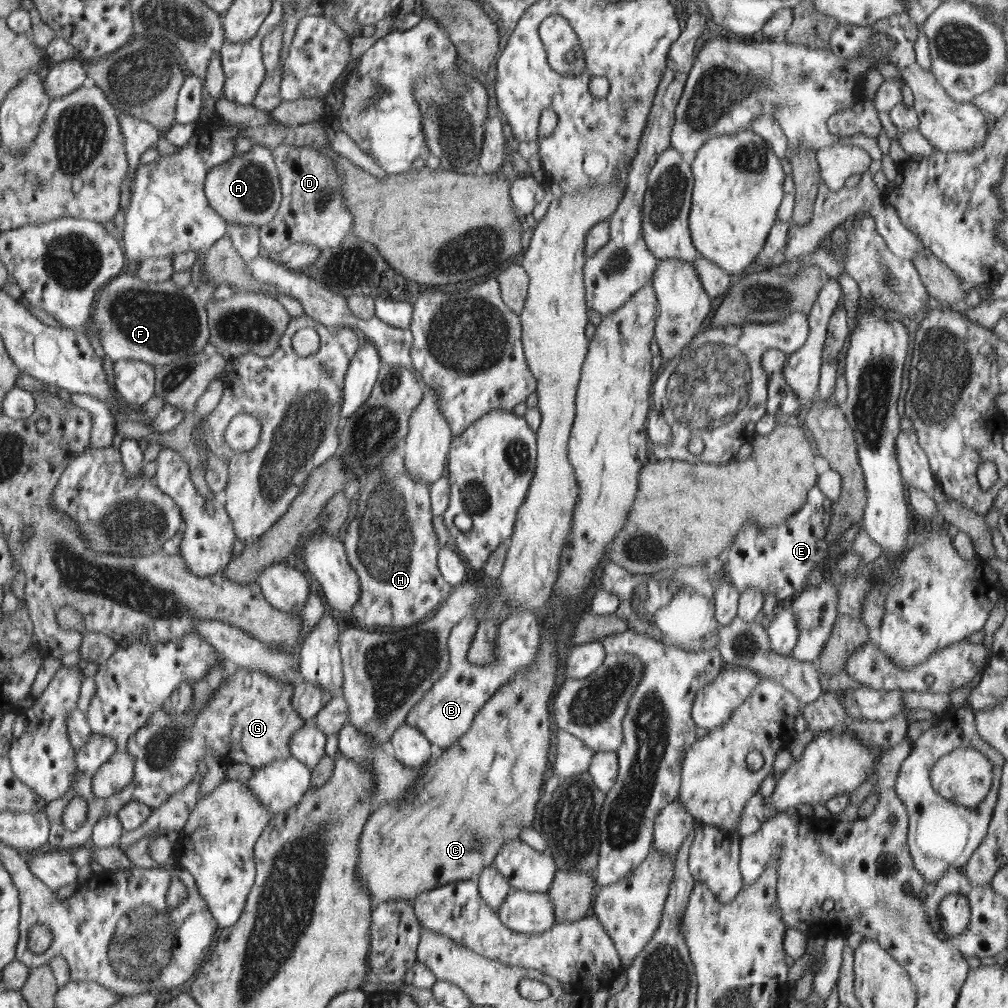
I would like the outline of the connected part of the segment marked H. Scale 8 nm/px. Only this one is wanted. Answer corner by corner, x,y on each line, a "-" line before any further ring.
396,446
376,470
361,478
356,514
345,526
343,544
360,579
360,600
350,615
354,626
369,631
418,624
432,617
454,590
439,569
430,484
416,482
406,472
403,454
401,446

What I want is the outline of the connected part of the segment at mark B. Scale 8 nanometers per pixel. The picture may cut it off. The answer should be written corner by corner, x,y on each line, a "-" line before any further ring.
531,612
508,616
499,630
499,640
494,647
494,661
478,665
470,663
467,658
470,642
476,634
476,619
468,616
460,620
460,623
452,628
448,638
447,644
451,653
448,671
436,680
430,690
424,692
423,700
408,714
407,724
419,729
428,741
442,750
460,741
492,695
500,691
500,687
506,686
506,681
512,679
516,673
524,673
530,669
540,649
539,623
538,616

